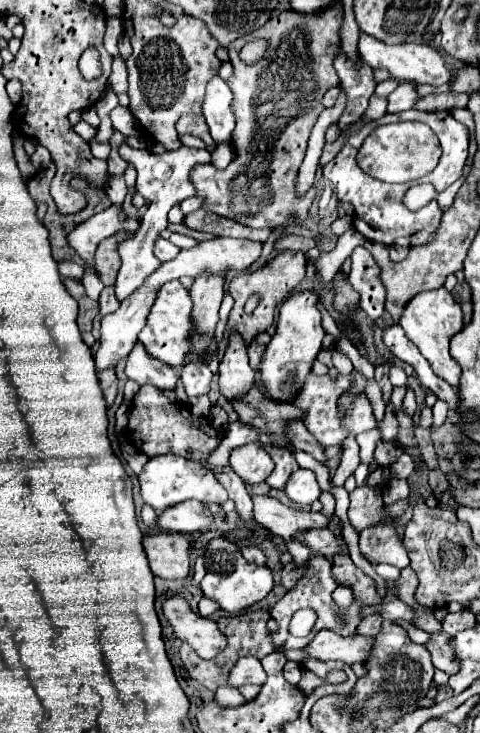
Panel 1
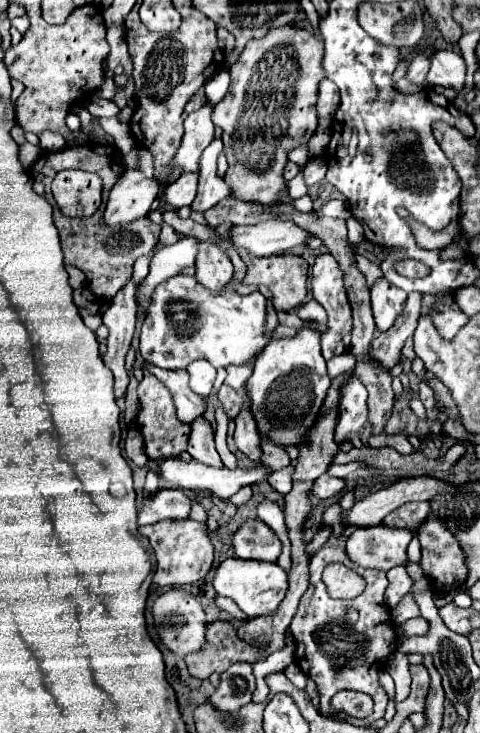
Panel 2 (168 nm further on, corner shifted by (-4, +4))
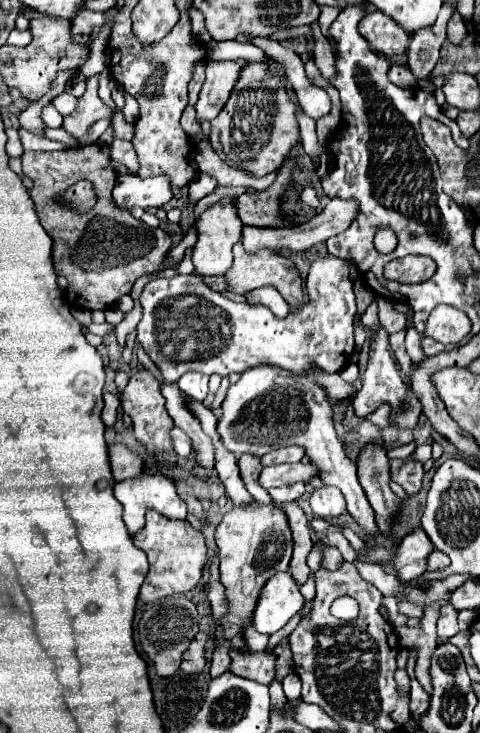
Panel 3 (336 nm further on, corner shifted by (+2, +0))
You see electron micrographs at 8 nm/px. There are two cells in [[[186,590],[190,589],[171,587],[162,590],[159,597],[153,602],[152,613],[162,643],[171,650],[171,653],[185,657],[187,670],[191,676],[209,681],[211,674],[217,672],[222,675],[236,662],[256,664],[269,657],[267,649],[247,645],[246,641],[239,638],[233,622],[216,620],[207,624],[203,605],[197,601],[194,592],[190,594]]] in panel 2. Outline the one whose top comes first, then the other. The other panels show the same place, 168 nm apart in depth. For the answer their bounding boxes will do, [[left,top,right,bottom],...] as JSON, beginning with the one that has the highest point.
[[152,587,207,657],[185,621,269,681]]

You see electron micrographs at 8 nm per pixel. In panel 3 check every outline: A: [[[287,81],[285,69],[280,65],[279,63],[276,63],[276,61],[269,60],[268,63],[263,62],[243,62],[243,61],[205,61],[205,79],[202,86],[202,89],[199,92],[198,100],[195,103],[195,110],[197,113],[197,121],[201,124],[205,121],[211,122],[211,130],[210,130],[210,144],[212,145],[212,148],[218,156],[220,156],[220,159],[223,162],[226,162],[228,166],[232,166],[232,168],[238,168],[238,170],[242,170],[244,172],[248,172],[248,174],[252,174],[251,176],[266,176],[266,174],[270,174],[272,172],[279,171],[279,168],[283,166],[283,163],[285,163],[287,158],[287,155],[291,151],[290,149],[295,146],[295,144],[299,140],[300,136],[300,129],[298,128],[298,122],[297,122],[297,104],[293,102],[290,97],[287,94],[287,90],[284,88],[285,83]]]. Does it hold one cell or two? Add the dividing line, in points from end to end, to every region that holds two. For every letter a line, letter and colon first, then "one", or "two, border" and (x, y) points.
A: two, border (245, 62), (225, 104), (210, 121)

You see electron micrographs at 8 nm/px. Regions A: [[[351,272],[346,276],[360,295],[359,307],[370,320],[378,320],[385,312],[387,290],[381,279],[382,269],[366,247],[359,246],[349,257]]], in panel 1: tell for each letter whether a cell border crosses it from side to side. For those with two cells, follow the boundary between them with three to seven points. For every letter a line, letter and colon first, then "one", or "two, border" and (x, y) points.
A: one

